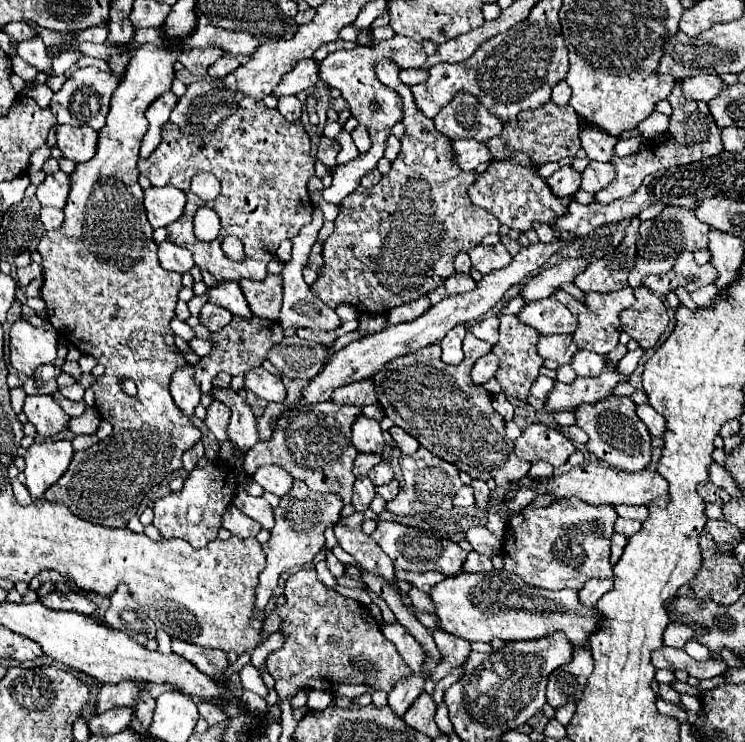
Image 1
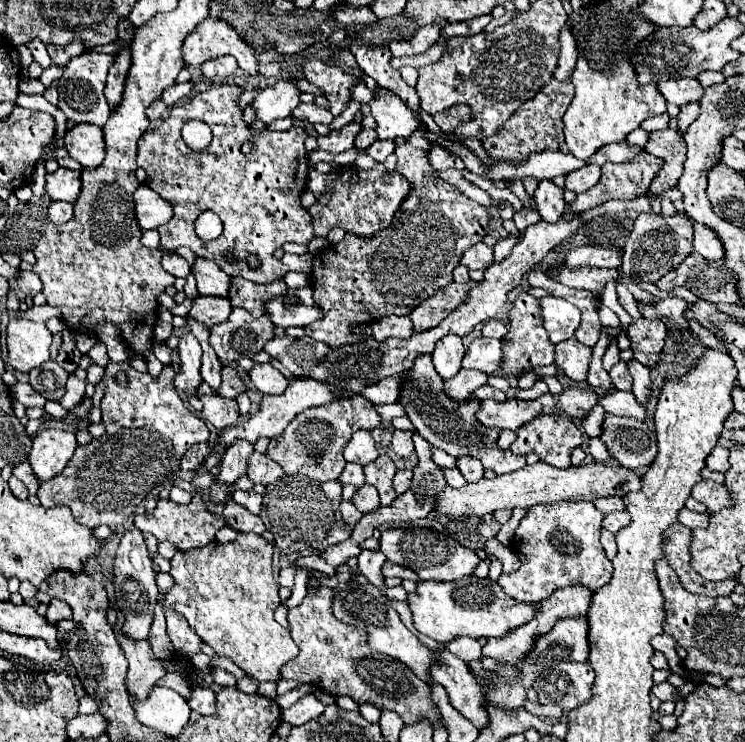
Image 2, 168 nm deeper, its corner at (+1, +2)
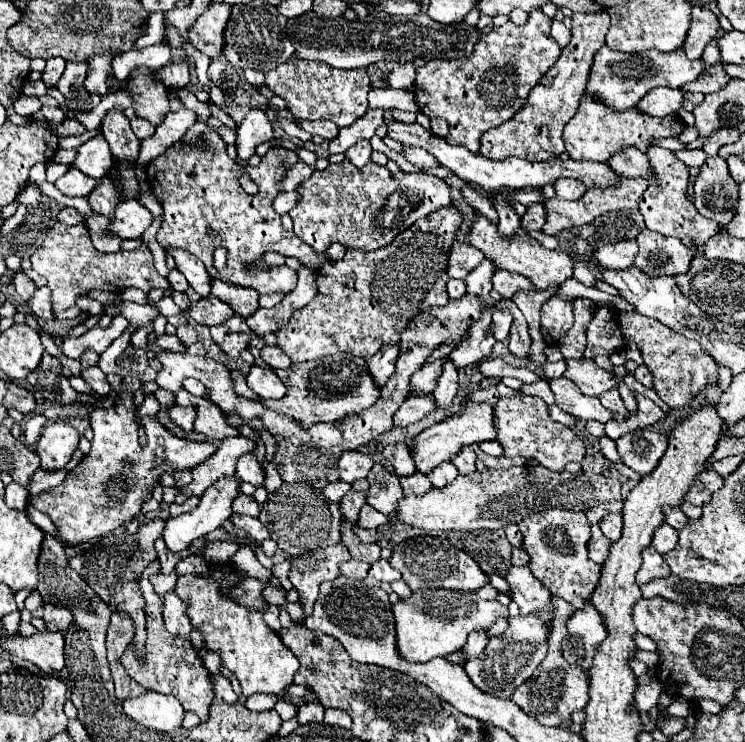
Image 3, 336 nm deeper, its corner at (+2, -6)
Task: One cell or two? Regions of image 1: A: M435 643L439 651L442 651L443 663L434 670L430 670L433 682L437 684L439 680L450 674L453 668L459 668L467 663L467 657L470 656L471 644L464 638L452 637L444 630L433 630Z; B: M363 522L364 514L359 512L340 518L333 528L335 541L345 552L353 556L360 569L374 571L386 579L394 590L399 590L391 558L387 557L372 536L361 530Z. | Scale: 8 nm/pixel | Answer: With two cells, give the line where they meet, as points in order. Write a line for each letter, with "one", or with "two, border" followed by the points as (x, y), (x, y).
A: one
B: one

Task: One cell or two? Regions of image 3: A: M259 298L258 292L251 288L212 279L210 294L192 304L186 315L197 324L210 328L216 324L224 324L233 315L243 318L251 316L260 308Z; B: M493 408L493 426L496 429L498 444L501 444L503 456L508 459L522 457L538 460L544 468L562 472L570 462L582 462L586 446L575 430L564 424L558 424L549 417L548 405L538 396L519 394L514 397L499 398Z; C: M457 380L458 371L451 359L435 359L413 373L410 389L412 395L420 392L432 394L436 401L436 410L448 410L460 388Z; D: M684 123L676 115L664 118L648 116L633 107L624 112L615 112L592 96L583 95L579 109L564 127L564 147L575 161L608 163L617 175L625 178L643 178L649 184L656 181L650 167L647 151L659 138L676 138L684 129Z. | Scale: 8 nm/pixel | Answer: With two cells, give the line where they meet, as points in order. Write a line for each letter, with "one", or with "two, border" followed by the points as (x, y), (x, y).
A: two, border (210, 294), (224, 301), (235, 314)
B: one
C: two, border (448, 359), (443, 364), (443, 370), (432, 393)
D: two, border (645, 153), (636, 147), (627, 147), (615, 153), (608, 162)

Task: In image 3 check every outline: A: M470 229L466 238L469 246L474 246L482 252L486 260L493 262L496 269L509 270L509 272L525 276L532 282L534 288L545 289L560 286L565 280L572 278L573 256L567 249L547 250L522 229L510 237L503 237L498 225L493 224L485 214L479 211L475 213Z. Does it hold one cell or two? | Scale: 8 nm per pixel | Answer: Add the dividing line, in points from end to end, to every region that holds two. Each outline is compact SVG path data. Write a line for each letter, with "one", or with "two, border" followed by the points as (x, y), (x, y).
A: one

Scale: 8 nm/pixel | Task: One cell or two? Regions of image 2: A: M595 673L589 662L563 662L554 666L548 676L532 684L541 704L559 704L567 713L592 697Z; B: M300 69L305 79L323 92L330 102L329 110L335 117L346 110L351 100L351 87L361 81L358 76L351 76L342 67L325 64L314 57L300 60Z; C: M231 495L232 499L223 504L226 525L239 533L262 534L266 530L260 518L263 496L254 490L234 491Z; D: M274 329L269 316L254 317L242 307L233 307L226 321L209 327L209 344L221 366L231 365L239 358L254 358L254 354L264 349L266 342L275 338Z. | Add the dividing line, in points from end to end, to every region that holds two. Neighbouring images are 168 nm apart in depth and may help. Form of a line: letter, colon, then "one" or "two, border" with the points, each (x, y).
A: one
B: one
C: two, border (231, 499), (252, 513), (259, 515)
D: one

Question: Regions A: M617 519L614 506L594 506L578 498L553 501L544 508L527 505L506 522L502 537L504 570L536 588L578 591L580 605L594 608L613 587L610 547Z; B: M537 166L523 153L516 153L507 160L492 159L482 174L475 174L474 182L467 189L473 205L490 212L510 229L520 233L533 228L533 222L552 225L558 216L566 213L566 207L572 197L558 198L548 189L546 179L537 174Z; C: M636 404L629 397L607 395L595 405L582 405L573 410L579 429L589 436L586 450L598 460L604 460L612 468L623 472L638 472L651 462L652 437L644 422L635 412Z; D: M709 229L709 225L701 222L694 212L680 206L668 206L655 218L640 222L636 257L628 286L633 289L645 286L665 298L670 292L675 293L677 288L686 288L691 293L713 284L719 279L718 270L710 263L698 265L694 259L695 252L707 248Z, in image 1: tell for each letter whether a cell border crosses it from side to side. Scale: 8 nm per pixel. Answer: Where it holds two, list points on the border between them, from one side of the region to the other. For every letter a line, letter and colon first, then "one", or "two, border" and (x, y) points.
A: two, border (611, 578), (591, 577), (578, 591)
B: one
C: one
D: two, border (693, 253), (683, 251), (668, 270), (648, 274), (641, 281), (642, 285)

